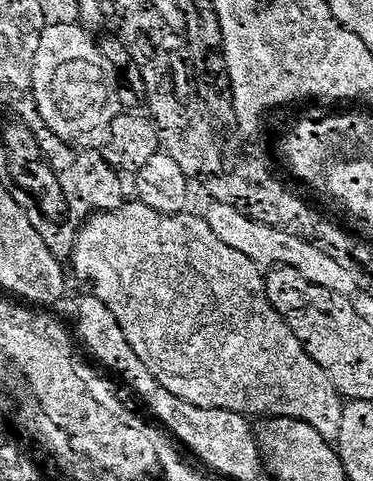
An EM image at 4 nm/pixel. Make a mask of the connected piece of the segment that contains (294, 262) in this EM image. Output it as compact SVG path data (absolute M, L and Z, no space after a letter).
M211 205L211 210L206 214L209 233L213 234L220 244L228 244L236 252L240 252L243 259L254 262L263 262L266 268L285 268L295 270L304 280L316 284L320 288L334 292L339 288L340 275L332 264L332 260L325 258L321 252L304 240L296 240L296 236L288 236L288 232L280 232L276 228L268 228L268 224L260 224L248 216L231 210L228 206Z

